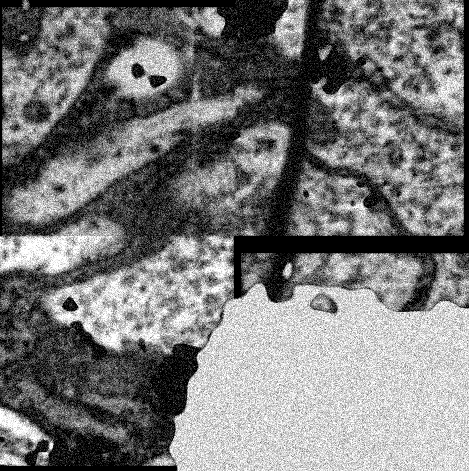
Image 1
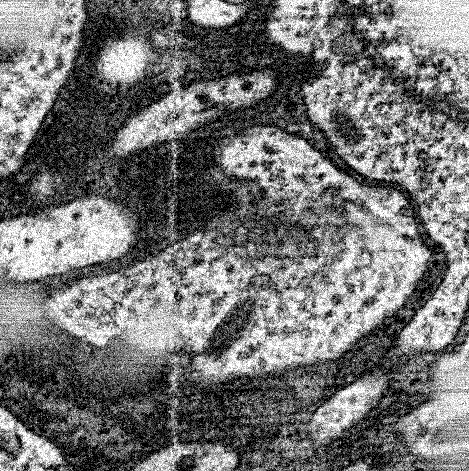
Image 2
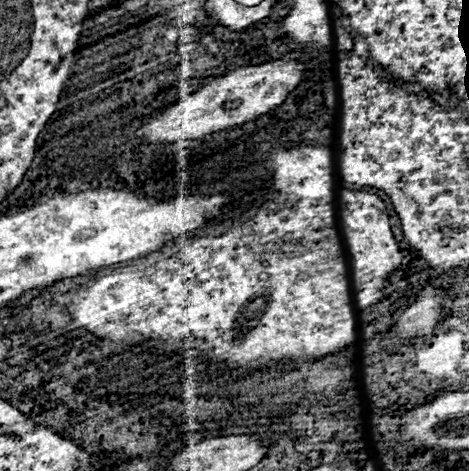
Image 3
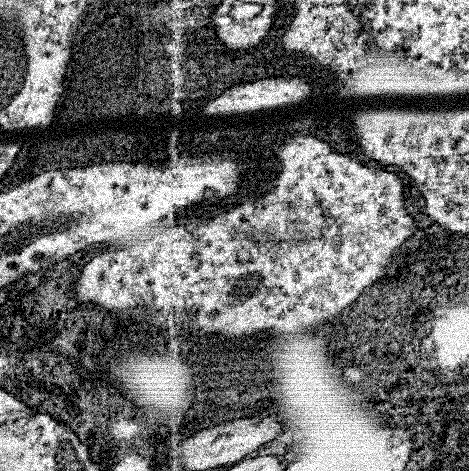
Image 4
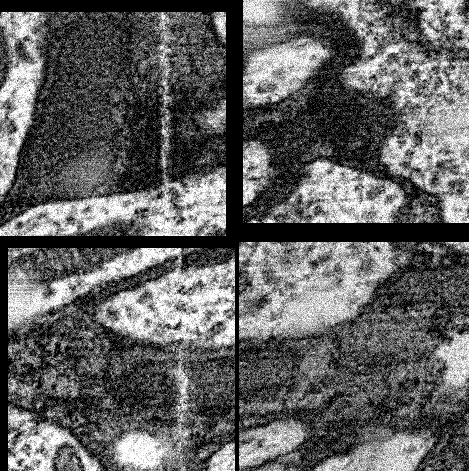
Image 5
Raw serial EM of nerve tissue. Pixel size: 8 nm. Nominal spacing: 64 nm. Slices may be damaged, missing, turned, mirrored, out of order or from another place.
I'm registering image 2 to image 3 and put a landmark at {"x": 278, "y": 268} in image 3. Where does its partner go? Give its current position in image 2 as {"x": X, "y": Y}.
{"x": 267, "y": 269}

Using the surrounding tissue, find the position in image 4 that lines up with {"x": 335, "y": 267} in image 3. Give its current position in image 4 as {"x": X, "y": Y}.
{"x": 318, "y": 252}

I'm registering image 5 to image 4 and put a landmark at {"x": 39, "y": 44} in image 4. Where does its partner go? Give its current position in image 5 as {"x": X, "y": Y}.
{"x": 29, "y": 31}

